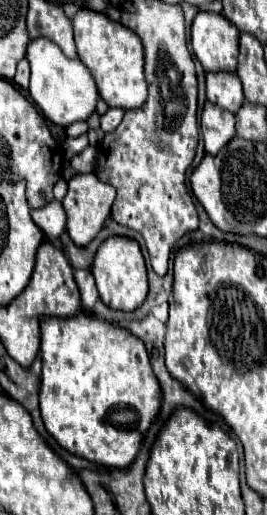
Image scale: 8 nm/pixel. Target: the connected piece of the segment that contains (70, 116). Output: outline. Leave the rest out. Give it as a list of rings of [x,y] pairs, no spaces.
[[[34,38],[28,44],[26,58],[30,62],[30,96],[34,104],[40,108],[40,112],[58,126],[68,126],[78,120],[86,120],[94,110],[98,102],[98,90],[94,84],[94,78],[90,70],[80,60],[70,60],[50,42],[48,38]]]

